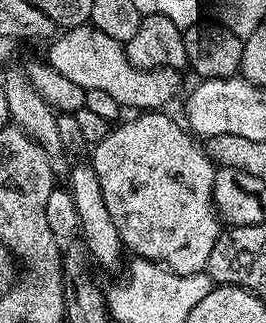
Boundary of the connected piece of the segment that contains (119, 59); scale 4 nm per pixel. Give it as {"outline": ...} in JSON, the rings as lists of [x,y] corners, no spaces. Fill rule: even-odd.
{"outline":[[[75,24],[68,31],[64,30],[47,47],[47,63],[60,75],[66,77],[72,83],[80,86],[84,90],[99,89],[104,93],[110,94],[110,97],[118,101],[122,107],[134,108],[134,111],[161,110],[166,107],[176,95],[181,83],[183,74],[169,67],[158,70],[142,71],[137,67],[130,65],[129,58],[126,57],[122,43],[115,41],[106,33],[93,27],[92,24]]]}

